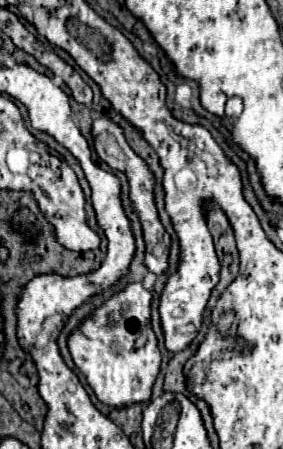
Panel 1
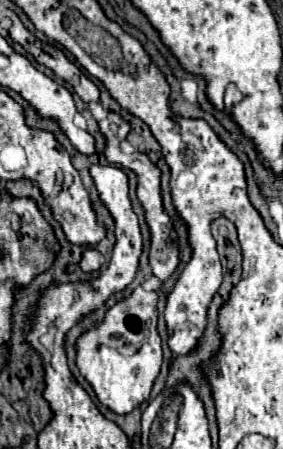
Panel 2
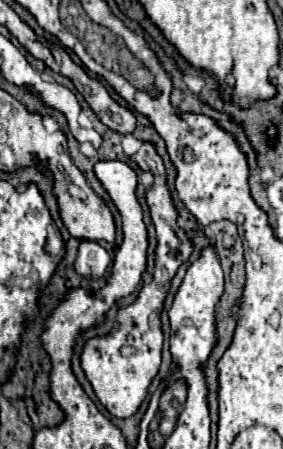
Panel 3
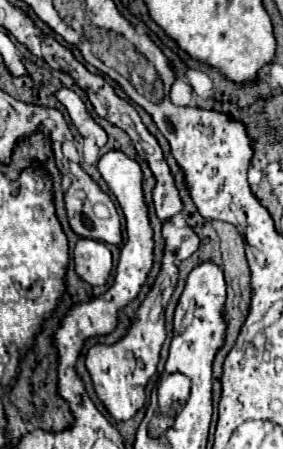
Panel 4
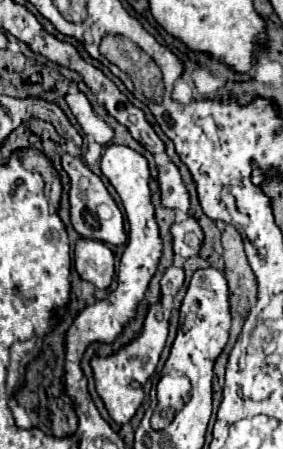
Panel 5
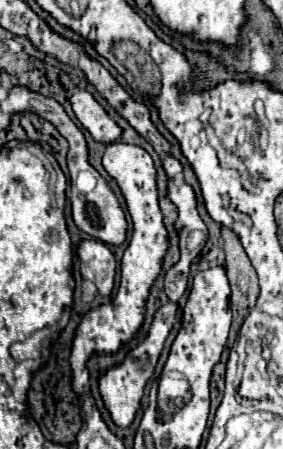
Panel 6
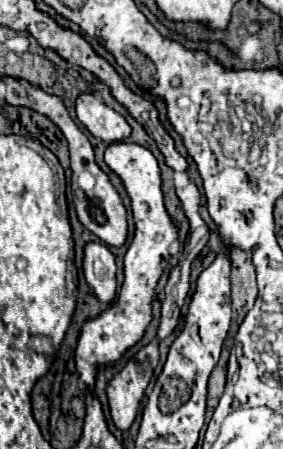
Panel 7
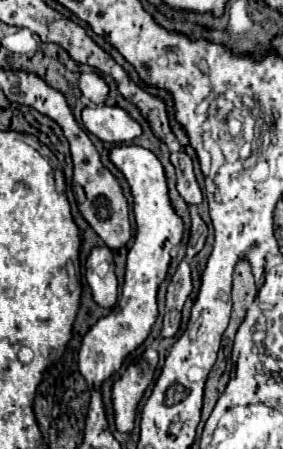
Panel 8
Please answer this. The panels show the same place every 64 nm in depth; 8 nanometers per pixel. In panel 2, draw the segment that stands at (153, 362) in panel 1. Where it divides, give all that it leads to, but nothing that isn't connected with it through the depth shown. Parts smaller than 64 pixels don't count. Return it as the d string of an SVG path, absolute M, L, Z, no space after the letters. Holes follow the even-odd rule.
M138 286L132 290L128 298L108 308L104 314L104 320L96 328L84 332L76 340L76 366L80 374L94 388L100 404L108 406L116 414L128 414L136 406L146 402L150 398L152 384L160 374L162 348L160 348L160 336L156 332L156 300L158 300L156 292L146 292L142 286Z

